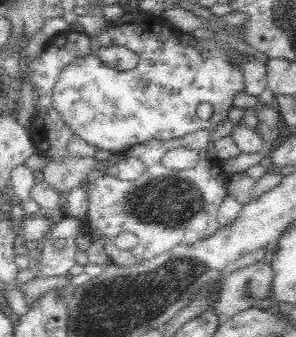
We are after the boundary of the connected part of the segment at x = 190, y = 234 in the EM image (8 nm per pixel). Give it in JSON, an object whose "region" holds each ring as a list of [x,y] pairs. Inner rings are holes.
{"region":[[[199,130],[199,132],[193,132],[193,134],[183,136],[183,138],[177,140],[153,142],[151,144],[151,158],[145,160],[147,172],[144,172],[135,180],[123,180],[121,177],[111,174],[99,175],[91,182],[89,187],[89,209],[86,215],[81,218],[81,232],[91,236],[92,242],[101,243],[106,256],[111,257],[114,264],[124,267],[131,263],[132,260],[136,260],[141,264],[141,261],[171,251],[171,248],[175,248],[179,244],[189,246],[189,244],[193,244],[197,240],[213,236],[220,228],[218,209],[221,202],[223,202],[223,197],[226,195],[227,174],[222,171],[220,163],[207,154],[207,150],[211,148],[209,145],[210,135],[211,133],[206,130]],[[179,147],[193,149],[199,154],[199,162],[197,162],[195,168],[173,170],[161,163],[168,150]],[[123,233],[134,234],[139,239],[135,252],[128,254],[115,246],[115,238]]]}

